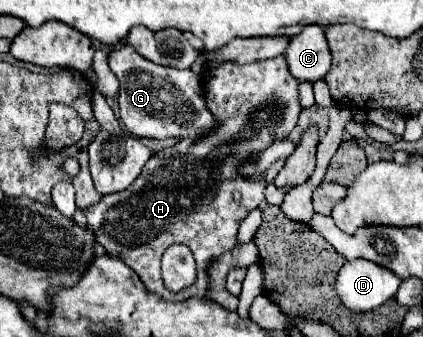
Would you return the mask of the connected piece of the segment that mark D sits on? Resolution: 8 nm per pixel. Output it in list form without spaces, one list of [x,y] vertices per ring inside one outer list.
[[[350,260],[338,274],[336,290],[346,308],[354,312],[374,310],[394,298],[400,286],[398,276],[368,260]]]

